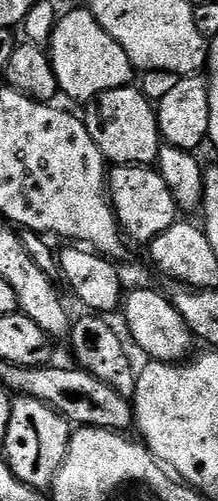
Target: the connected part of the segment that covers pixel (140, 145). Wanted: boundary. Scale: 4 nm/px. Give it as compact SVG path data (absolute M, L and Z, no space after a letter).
M134 84L105 91L86 102L87 114L82 114L83 125L93 135L93 143L103 158L112 166L145 165L154 166L159 159L159 124L155 114L156 106Z

